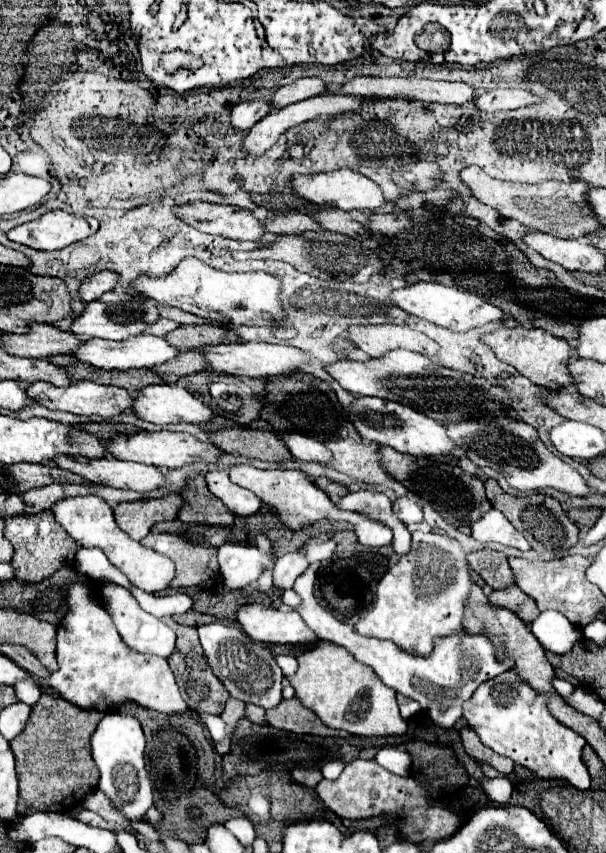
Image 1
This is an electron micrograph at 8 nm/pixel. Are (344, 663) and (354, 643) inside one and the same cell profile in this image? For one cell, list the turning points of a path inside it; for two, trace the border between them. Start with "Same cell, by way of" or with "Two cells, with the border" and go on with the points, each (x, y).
Two cells, with the border (317, 640), (327, 640), (343, 646), (358, 662), (372, 668), (378, 675), (378, 678), (397, 693)

